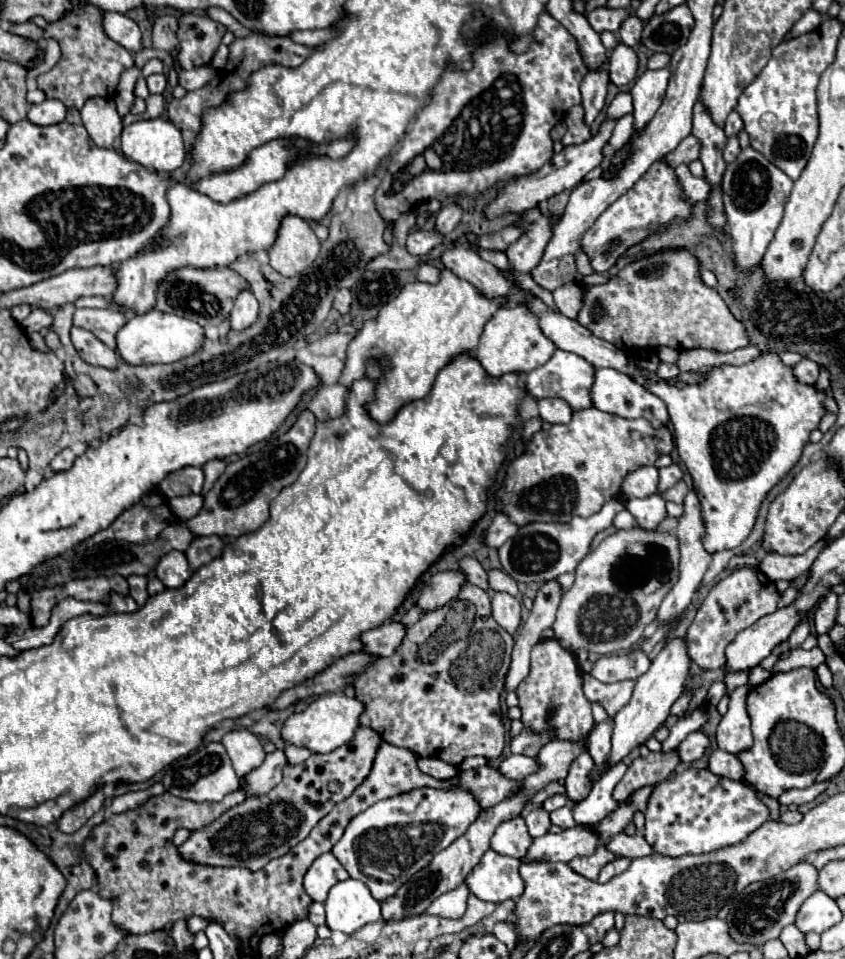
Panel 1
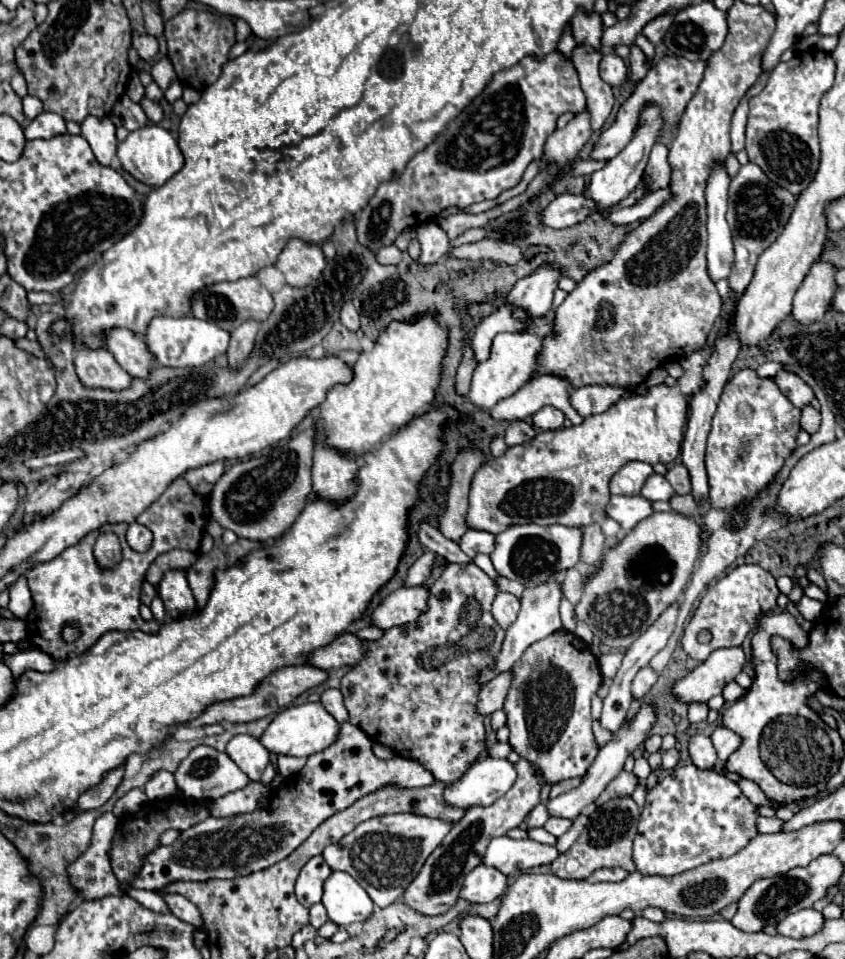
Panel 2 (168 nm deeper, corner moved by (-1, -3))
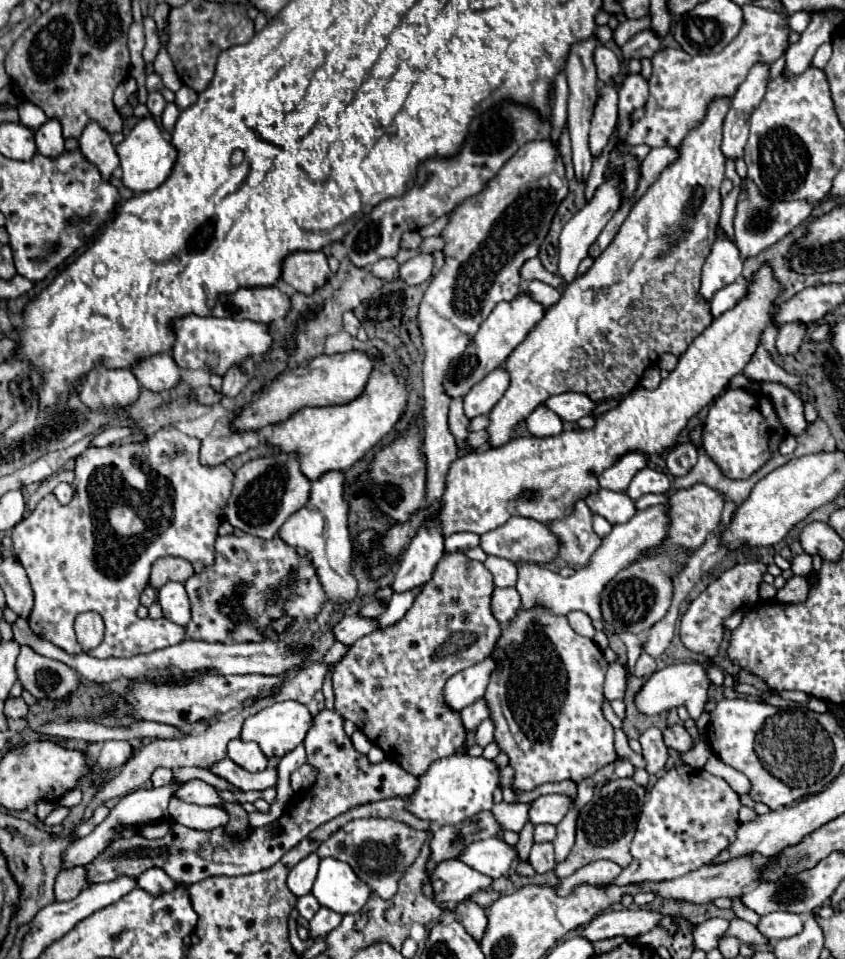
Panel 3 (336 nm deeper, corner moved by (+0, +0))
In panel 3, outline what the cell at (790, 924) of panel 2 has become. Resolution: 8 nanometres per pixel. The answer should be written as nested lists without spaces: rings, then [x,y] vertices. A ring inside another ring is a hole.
[[[778,911],[778,913],[770,913],[766,917],[760,917],[760,923],[758,923],[760,933],[764,933],[770,941],[794,937],[794,935],[802,933],[802,927],[804,927],[802,915],[786,913],[786,911]]]

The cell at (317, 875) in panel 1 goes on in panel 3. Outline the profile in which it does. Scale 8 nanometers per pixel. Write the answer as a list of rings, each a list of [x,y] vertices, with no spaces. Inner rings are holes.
[[[310,853],[308,857],[304,857],[288,875],[288,889],[296,895],[296,897],[304,897],[308,893],[312,893],[312,885],[314,879],[318,875],[318,863],[320,857],[316,853]]]

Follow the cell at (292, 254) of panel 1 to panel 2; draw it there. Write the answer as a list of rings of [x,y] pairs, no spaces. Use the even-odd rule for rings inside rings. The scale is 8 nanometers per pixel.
[[[293,238],[279,254],[275,268],[283,272],[289,286],[305,288],[307,284],[313,284],[321,276],[325,264],[327,262],[321,252],[321,246],[313,246]]]

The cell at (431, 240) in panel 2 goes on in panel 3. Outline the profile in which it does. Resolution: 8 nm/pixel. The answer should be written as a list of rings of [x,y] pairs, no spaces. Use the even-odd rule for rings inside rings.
[[[418,253],[416,257],[412,257],[404,265],[400,265],[400,277],[408,285],[424,283],[426,279],[432,277],[432,271],[434,271],[434,257],[432,257],[432,253]]]

